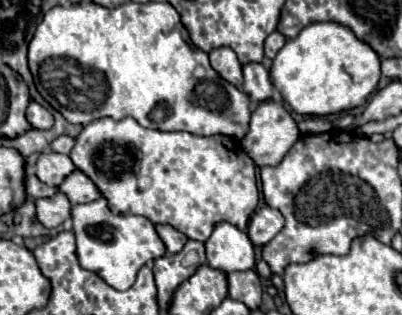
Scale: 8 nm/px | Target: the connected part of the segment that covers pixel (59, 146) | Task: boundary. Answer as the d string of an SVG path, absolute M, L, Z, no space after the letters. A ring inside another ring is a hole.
M58 136L54 142L52 142L52 150L54 152L60 152L60 154L68 154L74 146L74 138L70 136Z

